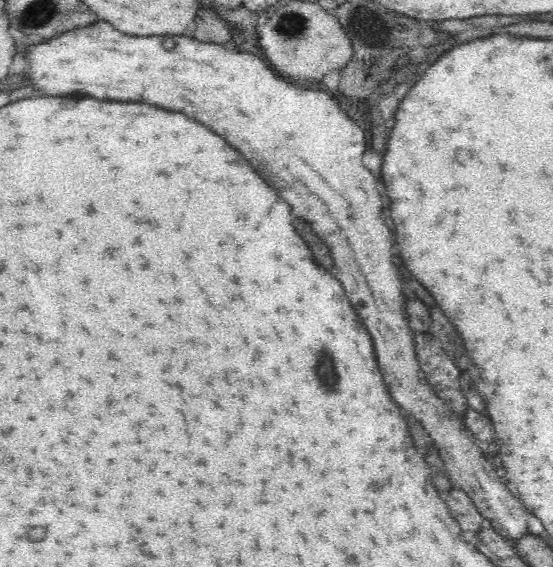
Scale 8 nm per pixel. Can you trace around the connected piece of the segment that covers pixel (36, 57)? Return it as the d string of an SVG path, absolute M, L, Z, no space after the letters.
M96 20L82 29L70 29L47 40L37 39L27 45L22 55L26 60L22 79L33 91L54 97L86 95L110 101L142 101L194 117L196 121L204 123L220 137L230 141L230 145L236 147L242 157L252 163L258 175L290 203L296 217L304 217L310 223L322 223L314 225L314 231L326 241L326 245L332 245L330 251L334 265L342 275L338 279L342 281L346 295L350 297L356 313L362 317L362 323L372 336L377 362L392 393L392 399L408 417L420 421L446 464L452 487L461 489L470 496L475 508L490 521L498 535L513 544L531 535L528 511L520 505L516 493L502 483L492 463L486 460L485 451L478 447L474 434L464 431L461 416L453 415L449 405L433 391L419 365L414 331L406 314L402 279L392 265L392 235L382 219L382 201L376 189L378 181L362 165L366 137L329 91L318 85L304 85L304 89L290 85L282 81L283 77L278 79L272 68L260 57L236 51L231 45L200 41L192 33L136 37L120 33L104 20Z

